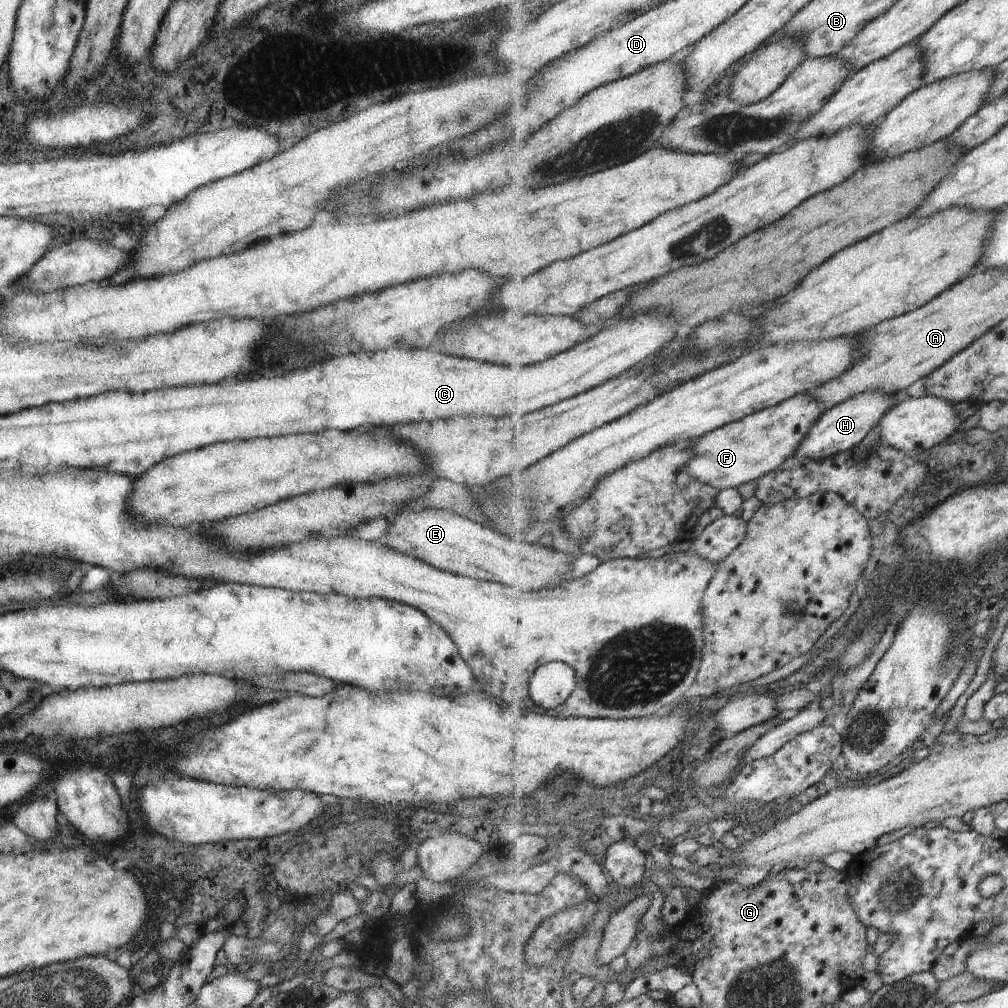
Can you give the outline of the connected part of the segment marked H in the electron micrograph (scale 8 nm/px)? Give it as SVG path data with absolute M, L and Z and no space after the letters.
M881 389L876 391L867 391L858 394L857 397L850 398L845 402L835 405L813 425L811 432L802 442L800 449L796 452L795 458L784 462L781 468L790 469L797 459L801 457L814 458L815 460L826 459L835 453L840 453L861 443L861 440L880 424L883 415L890 411L897 403L904 400L904 395L899 393L886 393Z

